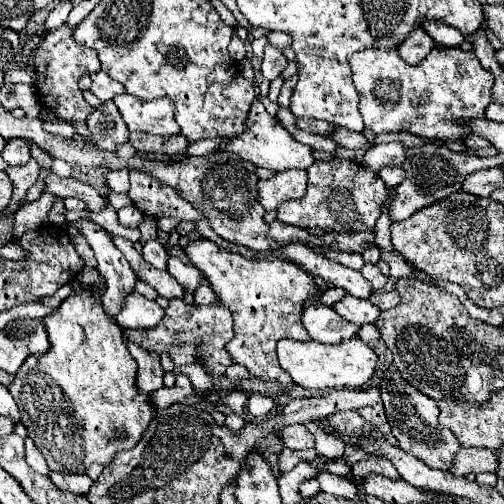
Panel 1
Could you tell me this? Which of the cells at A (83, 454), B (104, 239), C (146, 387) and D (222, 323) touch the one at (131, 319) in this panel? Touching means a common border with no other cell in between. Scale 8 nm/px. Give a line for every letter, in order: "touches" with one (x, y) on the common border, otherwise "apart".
A: touches (117, 324)
B: touches (122, 303)
C: apart
D: touches (146, 327)

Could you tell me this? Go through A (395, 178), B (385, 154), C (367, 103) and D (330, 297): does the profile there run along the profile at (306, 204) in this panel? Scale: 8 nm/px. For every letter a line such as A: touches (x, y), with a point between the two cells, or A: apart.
A: touches (382, 181)
B: touches (368, 169)
C: apart
D: apart

